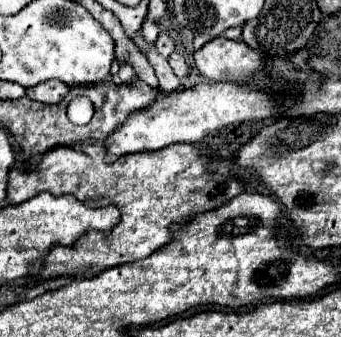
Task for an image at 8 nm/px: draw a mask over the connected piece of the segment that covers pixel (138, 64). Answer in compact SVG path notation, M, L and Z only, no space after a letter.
M126 37L126 41L116 43L116 59L120 65L130 65L134 67L134 71L138 73L138 79L146 81L150 87L159 89L159 82L154 75L152 65L148 63L148 59L144 57L144 53L132 43L132 39Z

